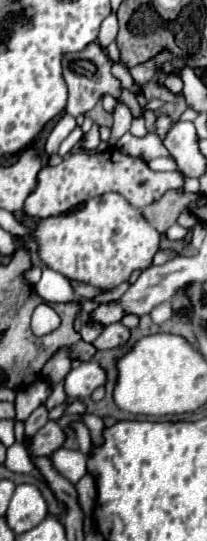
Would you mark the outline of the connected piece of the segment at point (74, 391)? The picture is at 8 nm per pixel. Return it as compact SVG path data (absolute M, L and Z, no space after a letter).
M82 362L78 368L72 368L66 376L66 394L70 400L88 398L96 388L106 386L106 370L96 362Z

